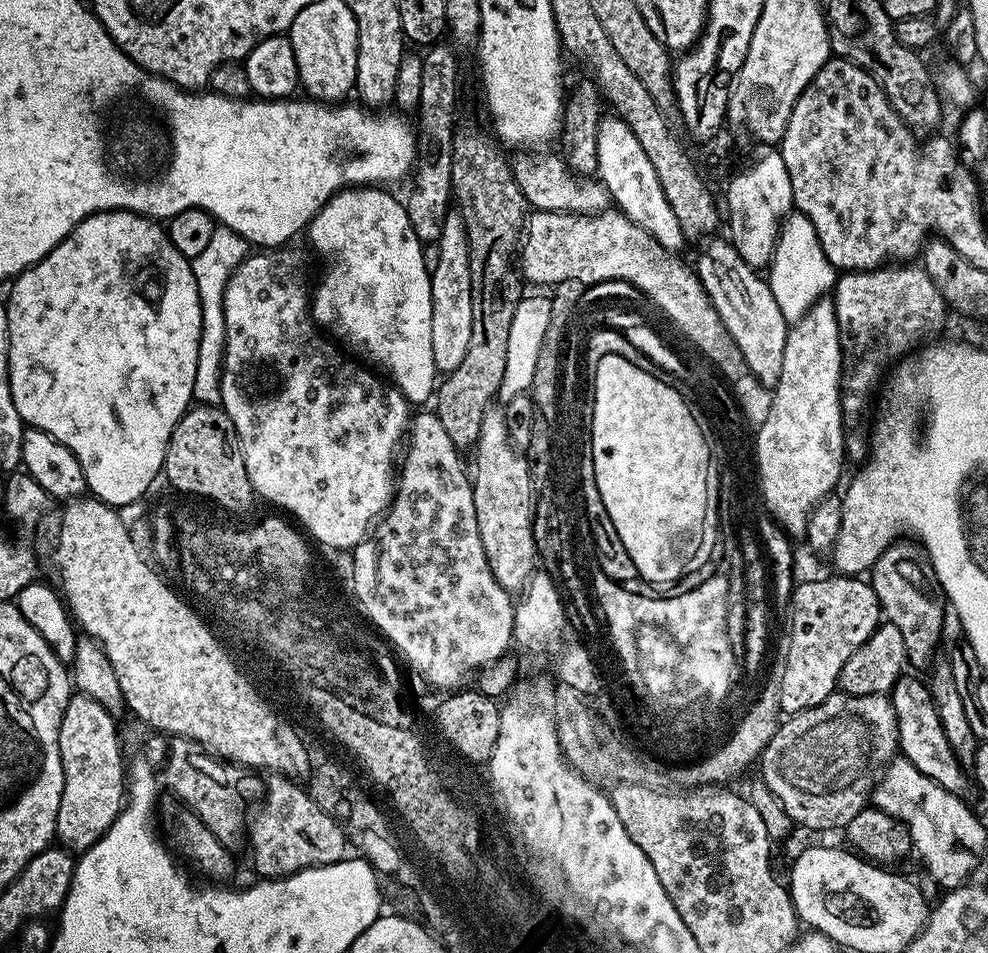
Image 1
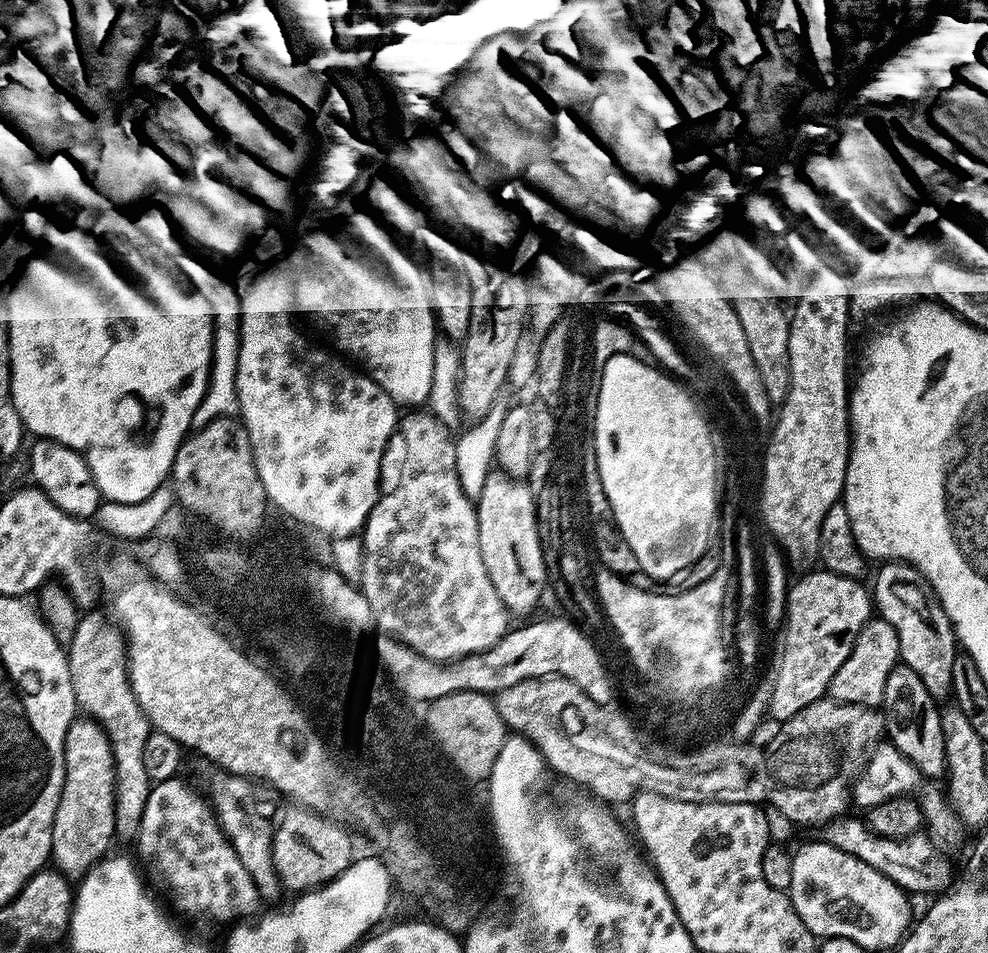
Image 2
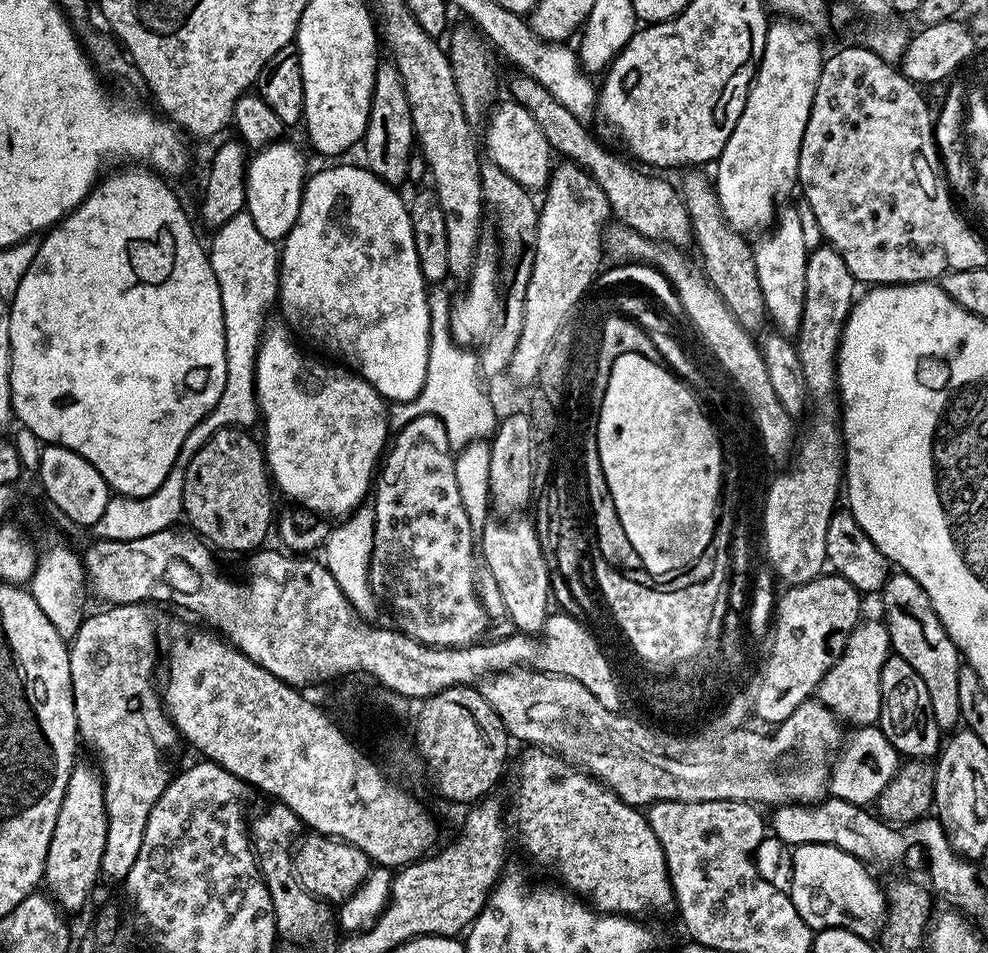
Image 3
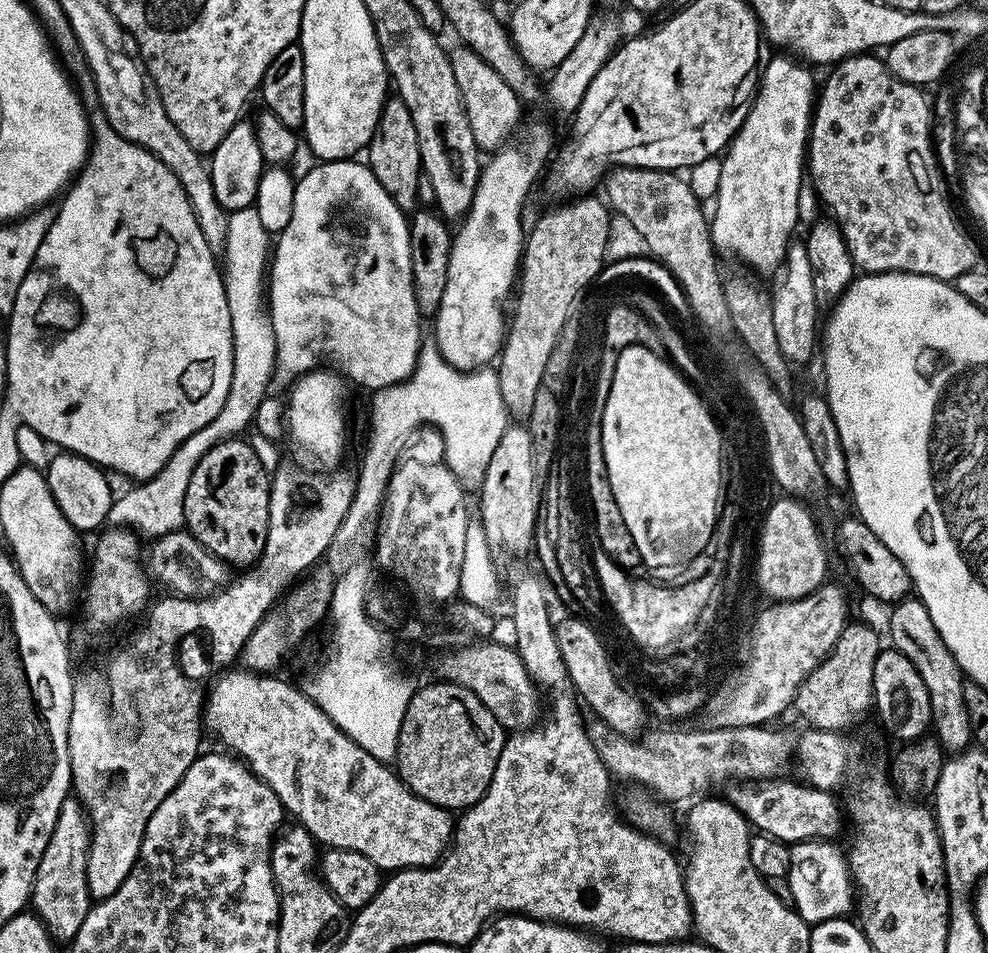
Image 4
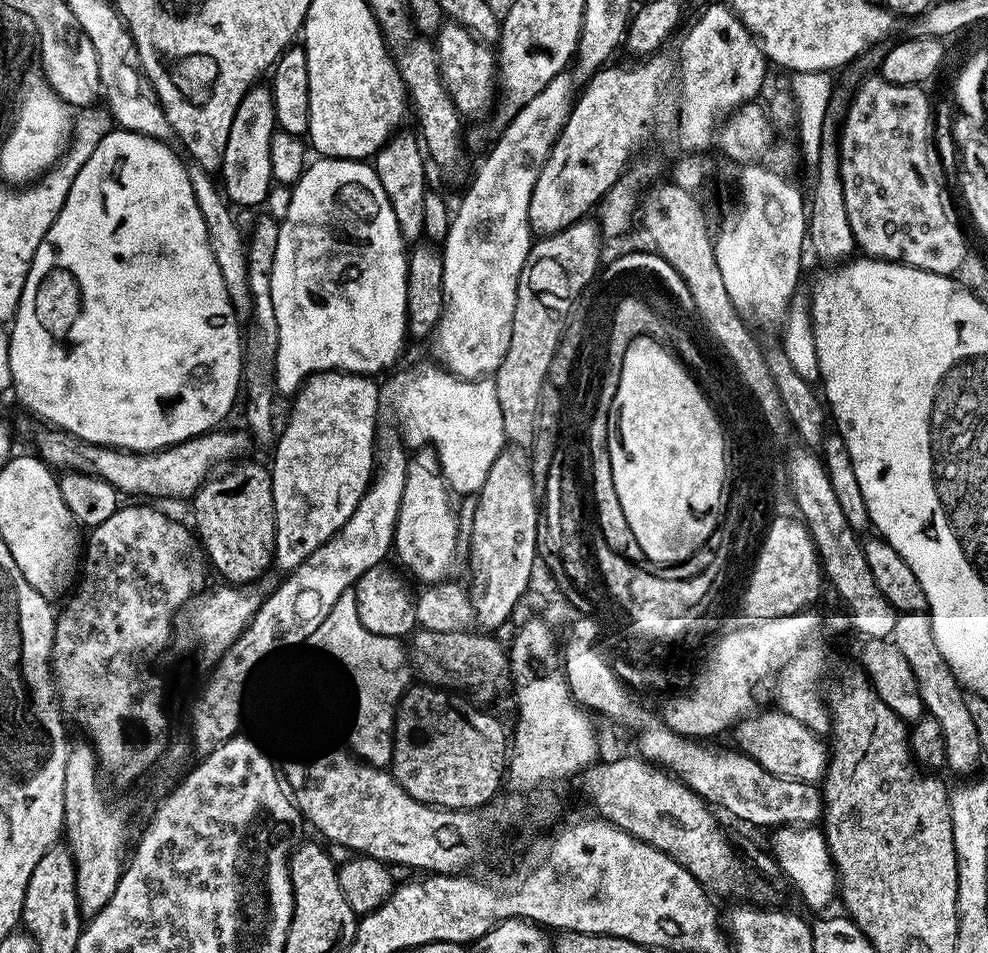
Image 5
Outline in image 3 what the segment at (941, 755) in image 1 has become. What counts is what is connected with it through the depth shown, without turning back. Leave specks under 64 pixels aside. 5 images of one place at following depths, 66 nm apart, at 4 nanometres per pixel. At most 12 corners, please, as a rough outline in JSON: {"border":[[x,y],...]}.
{"border":[[906,658],[882,666],[878,725],[901,757],[942,747],[926,682]]}

